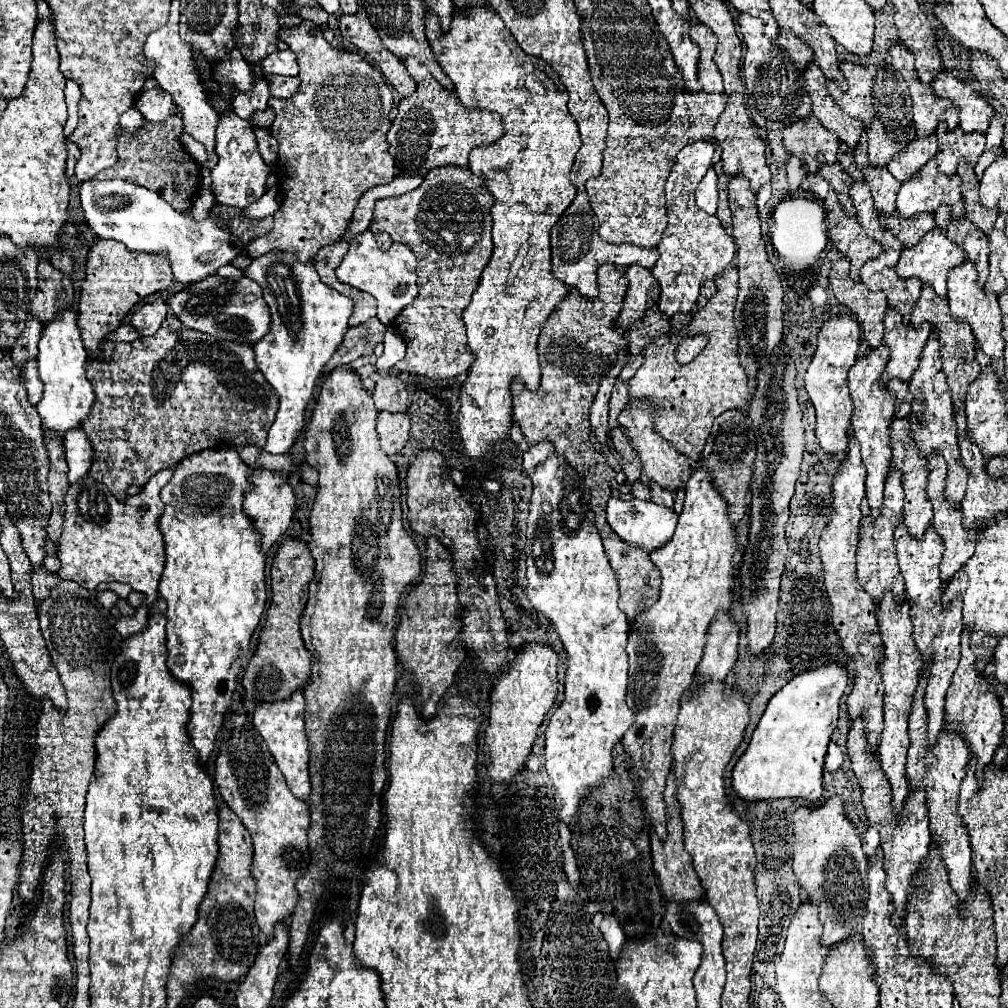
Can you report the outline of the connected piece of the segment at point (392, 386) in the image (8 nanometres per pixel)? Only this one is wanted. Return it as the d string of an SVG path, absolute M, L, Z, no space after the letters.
M395 376L379 378L371 394L373 394L377 410L405 412L405 408L407 408L407 388Z

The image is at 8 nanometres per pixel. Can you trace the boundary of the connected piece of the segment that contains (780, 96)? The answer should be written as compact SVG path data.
M739 14L737 22L747 48L743 58L743 82L751 120L761 130L781 132L787 122L795 122L811 114L811 98L803 88L803 70L813 58L813 50L789 30L779 30L779 38L767 38L761 18Z

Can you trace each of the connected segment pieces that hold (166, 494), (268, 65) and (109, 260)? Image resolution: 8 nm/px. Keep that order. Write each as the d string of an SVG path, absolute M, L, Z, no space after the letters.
M231 446L225 448L215 448L215 450L201 450L193 456L187 456L179 462L179 466L173 472L173 478L163 486L161 490L161 500L165 504L165 514L161 516L159 528L163 532L165 538L165 570L161 574L161 582L159 582L159 592L161 596L167 600L167 650L169 650L169 658L167 658L167 666L171 670L171 674L181 680L183 684L187 684L193 690L193 706L191 706L191 718L189 718L189 738L191 742L197 746L199 754L201 754L201 762L207 762L213 744L215 744L215 736L223 724L225 712L231 704L231 696L235 690L235 678L241 672L241 658L247 654L249 650L249 642L251 642L251 634L257 628L261 614L265 610L265 600L267 600L267 592L265 592L265 552L261 548L261 536L255 532L253 520L243 512L243 494L245 490L251 488L249 482L249 466L239 458L237 450Z
M285 50L285 52L273 52L273 54L269 54L267 58L263 58L261 68L263 68L267 74L298 76L299 73L295 54L293 54L291 50Z
M99 240L91 246L87 254L87 278L81 286L79 298L79 320L77 326L81 330L81 338L91 358L101 356L101 340L113 332L125 318L125 314L141 302L145 296L165 290L171 284L173 272L171 262L165 254L145 254L145 252L129 252L117 240Z

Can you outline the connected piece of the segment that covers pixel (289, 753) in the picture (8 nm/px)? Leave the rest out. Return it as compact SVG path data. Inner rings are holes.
M295 690L289 698L277 700L277 702L263 702L255 708L253 712L253 726L257 732L265 738L275 764L279 766L281 774L285 776L285 782L289 790L303 802L309 800L309 744L307 744L307 734L305 734L305 720L303 720L303 710L305 710L305 700L301 690Z

